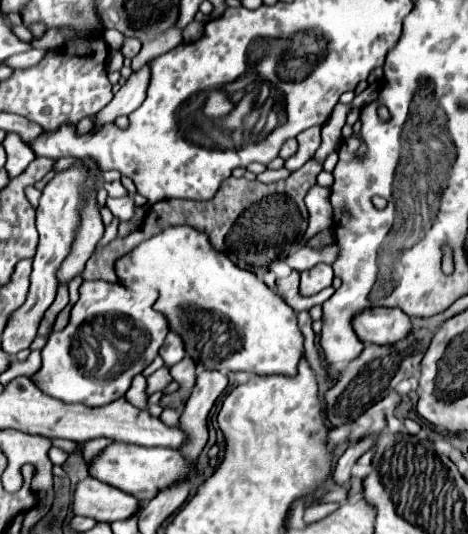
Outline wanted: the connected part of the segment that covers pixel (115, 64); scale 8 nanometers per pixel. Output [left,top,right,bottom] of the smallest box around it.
[107,50,124,72]

